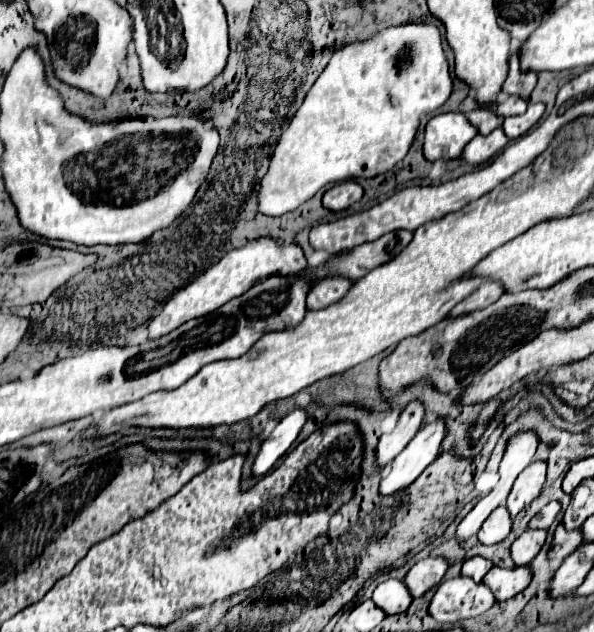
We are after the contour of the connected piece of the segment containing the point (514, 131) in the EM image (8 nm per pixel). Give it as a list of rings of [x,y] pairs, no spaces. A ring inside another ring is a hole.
[[[529,104],[527,112],[525,114],[519,114],[519,116],[509,116],[505,122],[503,122],[503,130],[507,134],[507,138],[515,140],[515,138],[521,138],[523,134],[527,134],[543,116],[545,112],[545,104]]]

